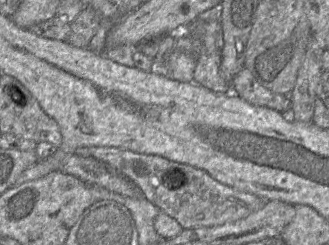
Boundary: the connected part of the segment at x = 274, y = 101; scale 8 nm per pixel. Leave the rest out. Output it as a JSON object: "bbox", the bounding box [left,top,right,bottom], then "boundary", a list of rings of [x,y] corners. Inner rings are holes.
{"bbox":[232,66,291,112],"boundary":[[[245,66],[232,81],[232,91],[255,106],[267,107],[279,112],[287,112],[291,107],[289,95],[272,92],[263,86]]]}

